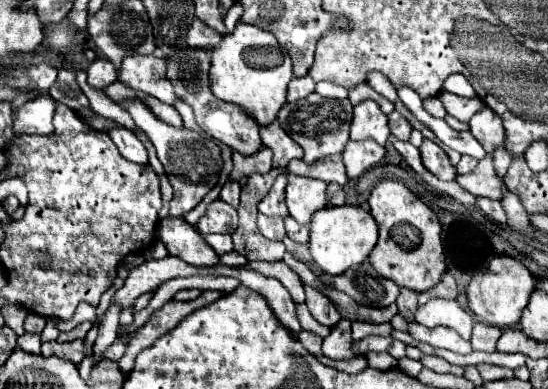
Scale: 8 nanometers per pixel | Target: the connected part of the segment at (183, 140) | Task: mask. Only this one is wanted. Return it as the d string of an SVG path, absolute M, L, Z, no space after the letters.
M124 101L120 105L130 111L136 125L148 135L148 139L156 147L156 155L160 163L166 169L166 175L174 187L174 197L170 201L170 217L182 217L184 213L192 211L202 201L202 197L218 183L218 177L222 171L220 147L198 131L176 129L168 123L162 123L150 113L150 109L142 101Z

